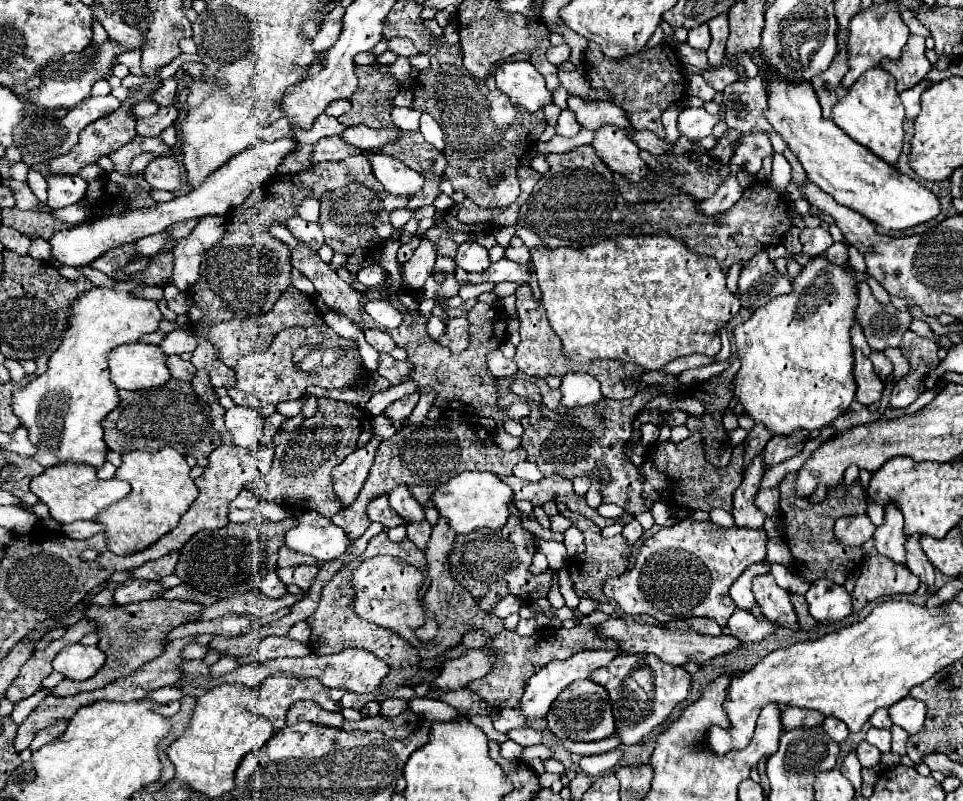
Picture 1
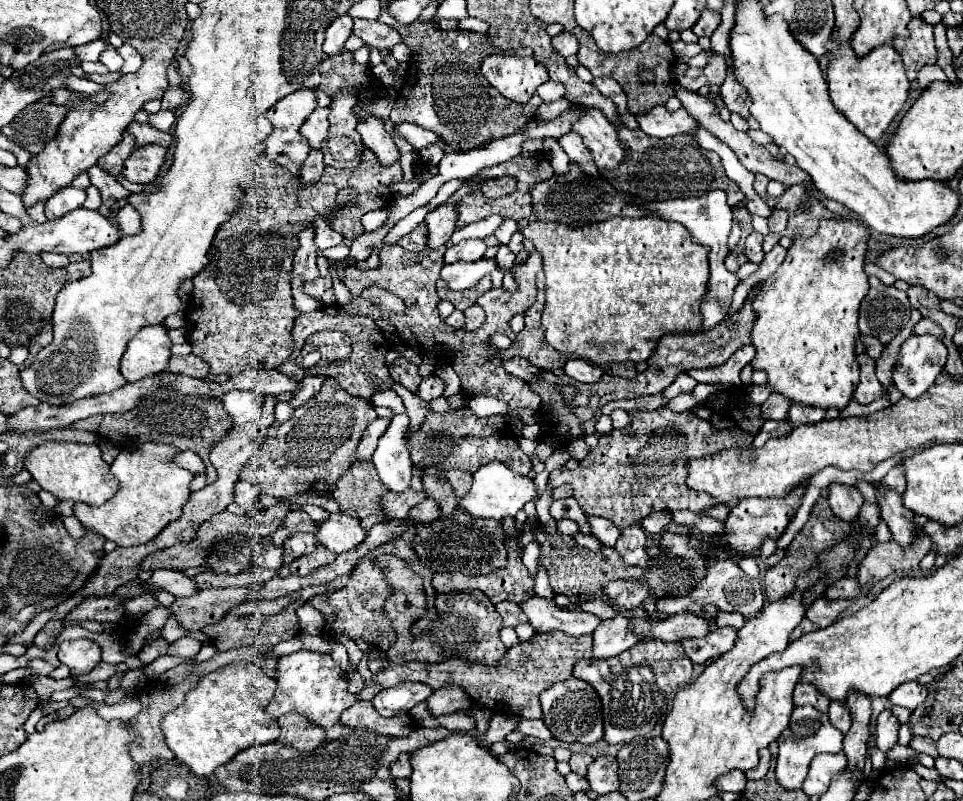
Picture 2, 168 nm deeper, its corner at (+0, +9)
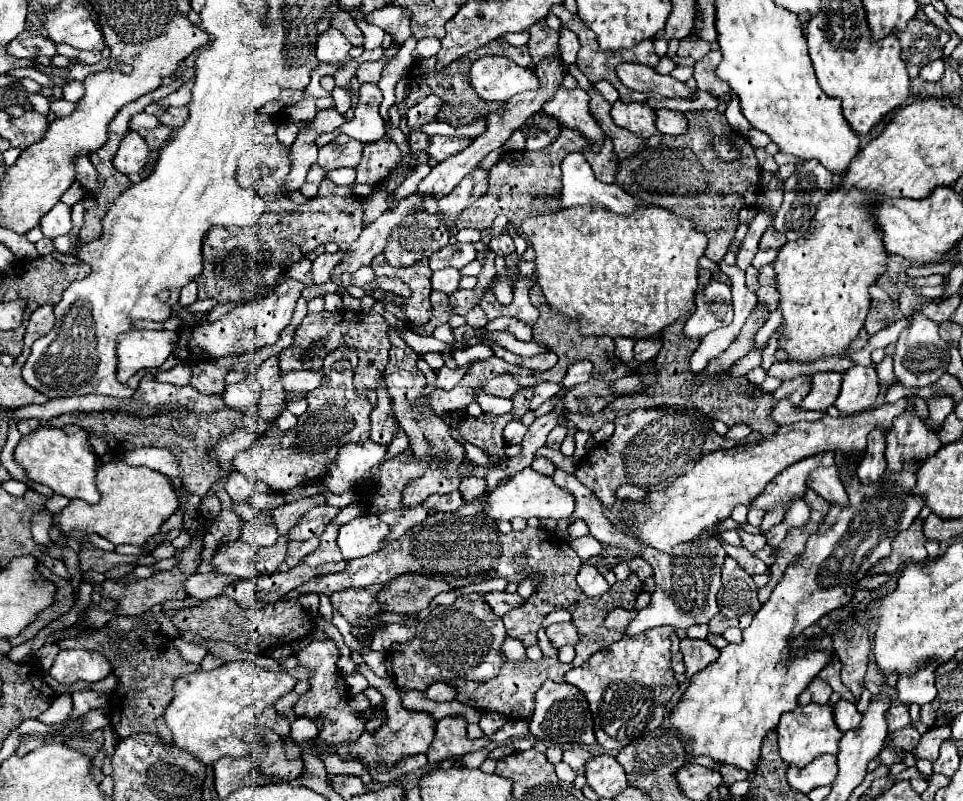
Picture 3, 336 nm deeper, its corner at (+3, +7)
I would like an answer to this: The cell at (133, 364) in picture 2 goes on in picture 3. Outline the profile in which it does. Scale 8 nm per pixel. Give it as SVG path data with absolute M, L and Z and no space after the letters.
M136 331L118 337L118 381L128 385L128 379L140 369L158 369L176 349L178 333L172 331Z

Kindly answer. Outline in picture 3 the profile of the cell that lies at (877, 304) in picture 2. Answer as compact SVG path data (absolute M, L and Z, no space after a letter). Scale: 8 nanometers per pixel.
M878 285L870 287L870 295L872 295L872 303L864 321L864 329L868 331L868 335L874 335L880 329L892 325L896 313L894 313L894 299L888 297L886 291L882 291Z

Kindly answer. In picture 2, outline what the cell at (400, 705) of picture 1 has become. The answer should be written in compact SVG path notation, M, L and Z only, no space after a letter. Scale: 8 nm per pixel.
M401 683L397 687L383 689L375 699L373 707L379 711L379 715L393 717L409 713L417 703L427 701L427 697L433 695L433 689L423 683Z

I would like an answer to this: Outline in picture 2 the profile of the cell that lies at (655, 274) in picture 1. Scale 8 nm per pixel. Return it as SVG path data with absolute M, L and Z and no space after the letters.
M639 217L639 219L607 219L605 223L595 223L589 227L565 227L561 223L545 223L545 221L531 221L525 229L523 235L533 241L535 249L543 255L543 267L545 267L545 309L543 309L543 327L547 335L547 343L567 355L581 357L585 361L593 363L613 363L613 361L647 361L659 341L665 333L673 331L687 331L695 333L701 327L701 313L699 305L703 301L703 295L707 291L707 281L709 281L709 247L699 245L691 241L691 233L671 221L663 221L659 217Z

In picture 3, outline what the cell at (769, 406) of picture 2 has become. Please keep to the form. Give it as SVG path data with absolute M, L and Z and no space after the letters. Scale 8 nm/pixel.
M800 375L792 381L782 381L782 385L772 393L772 397L776 401L788 399L790 403L798 405L798 401L802 401L802 397L806 397L806 393L810 393L810 389L806 389L806 385L802 385L802 375Z

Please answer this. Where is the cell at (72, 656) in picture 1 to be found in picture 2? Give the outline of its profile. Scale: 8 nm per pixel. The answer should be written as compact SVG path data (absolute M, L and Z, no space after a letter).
M77 639L77 641L63 641L57 653L59 661L69 667L71 675L87 675L93 667L101 663L101 649L95 641Z

